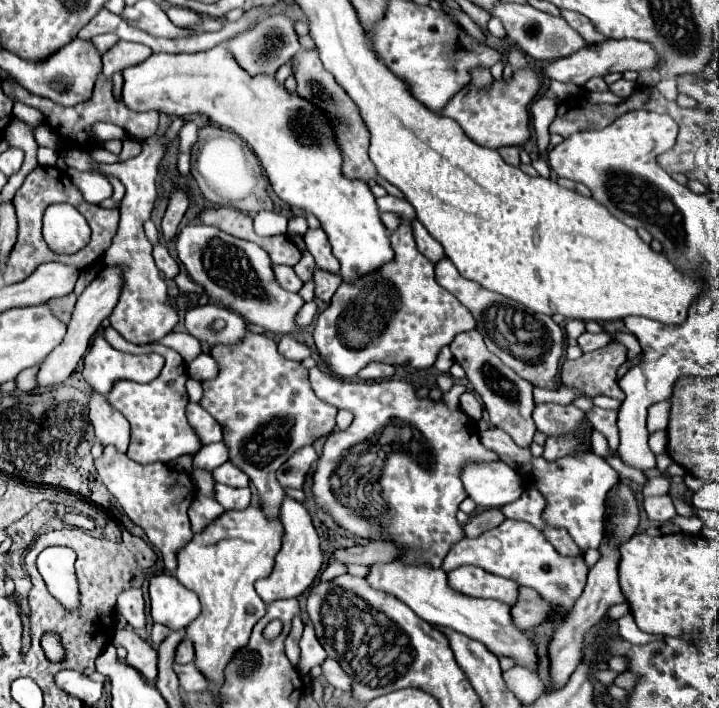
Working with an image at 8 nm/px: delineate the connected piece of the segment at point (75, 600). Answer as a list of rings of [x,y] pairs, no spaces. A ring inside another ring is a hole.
[[[53,546],[37,556],[37,570],[43,576],[53,598],[59,600],[67,612],[79,608],[79,582],[75,576],[75,552],[71,548]],[[41,566],[47,568],[41,568]]]

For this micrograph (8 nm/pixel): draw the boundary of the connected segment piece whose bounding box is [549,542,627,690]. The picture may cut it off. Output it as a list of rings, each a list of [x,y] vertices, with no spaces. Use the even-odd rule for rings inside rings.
[[[605,542],[599,546],[601,550],[601,558],[599,562],[589,570],[589,578],[587,578],[587,586],[581,594],[581,598],[575,602],[575,606],[567,612],[565,620],[559,622],[553,630],[551,642],[549,642],[549,676],[551,676],[551,690],[561,690],[569,676],[575,672],[577,664],[581,662],[581,652],[583,652],[583,638],[587,634],[587,630],[591,630],[595,624],[599,624],[603,618],[607,618],[607,610],[615,604],[627,602],[619,580],[617,580],[617,562],[619,556],[613,548],[609,548]]]

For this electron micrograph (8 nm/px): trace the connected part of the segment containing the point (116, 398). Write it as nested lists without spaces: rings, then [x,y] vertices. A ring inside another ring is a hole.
[[[111,326],[103,330],[103,336],[107,338],[107,342],[121,350],[121,352],[131,352],[131,354],[147,354],[147,352],[157,352],[165,358],[165,366],[161,370],[161,374],[151,380],[149,384],[135,384],[129,380],[117,380],[111,388],[111,392],[107,394],[107,402],[119,410],[131,424],[131,444],[127,450],[127,456],[137,460],[139,464],[153,464],[153,462],[169,462],[175,460],[183,454],[195,456],[201,450],[201,440],[197,436],[197,432],[191,428],[191,424],[187,422],[187,404],[189,404],[189,396],[185,390],[185,382],[187,382],[187,370],[185,370],[185,362],[183,358],[167,346],[161,344],[131,344],[127,342],[117,330],[113,330]]]

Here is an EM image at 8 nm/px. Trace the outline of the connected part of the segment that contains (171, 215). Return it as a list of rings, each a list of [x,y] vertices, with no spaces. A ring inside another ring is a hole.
[[[175,188],[169,196],[167,208],[161,223],[161,233],[165,240],[171,240],[177,234],[177,226],[189,206],[189,194],[185,188]]]

